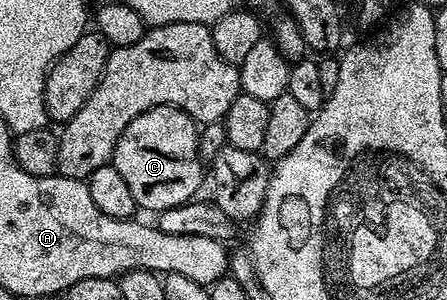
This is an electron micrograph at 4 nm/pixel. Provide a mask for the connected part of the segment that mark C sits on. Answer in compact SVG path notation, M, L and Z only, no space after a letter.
M156 106L131 120L123 128L113 153L112 165L127 180L138 209L158 214L165 209L192 201L203 180L203 168L197 159L198 123L190 114L173 106Z

